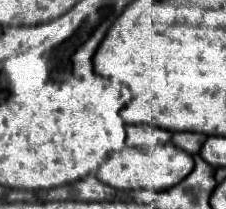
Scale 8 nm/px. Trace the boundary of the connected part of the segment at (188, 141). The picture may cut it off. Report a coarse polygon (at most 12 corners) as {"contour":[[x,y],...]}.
{"contour":[[175,132],[171,142],[187,154],[197,154],[205,134]]}

